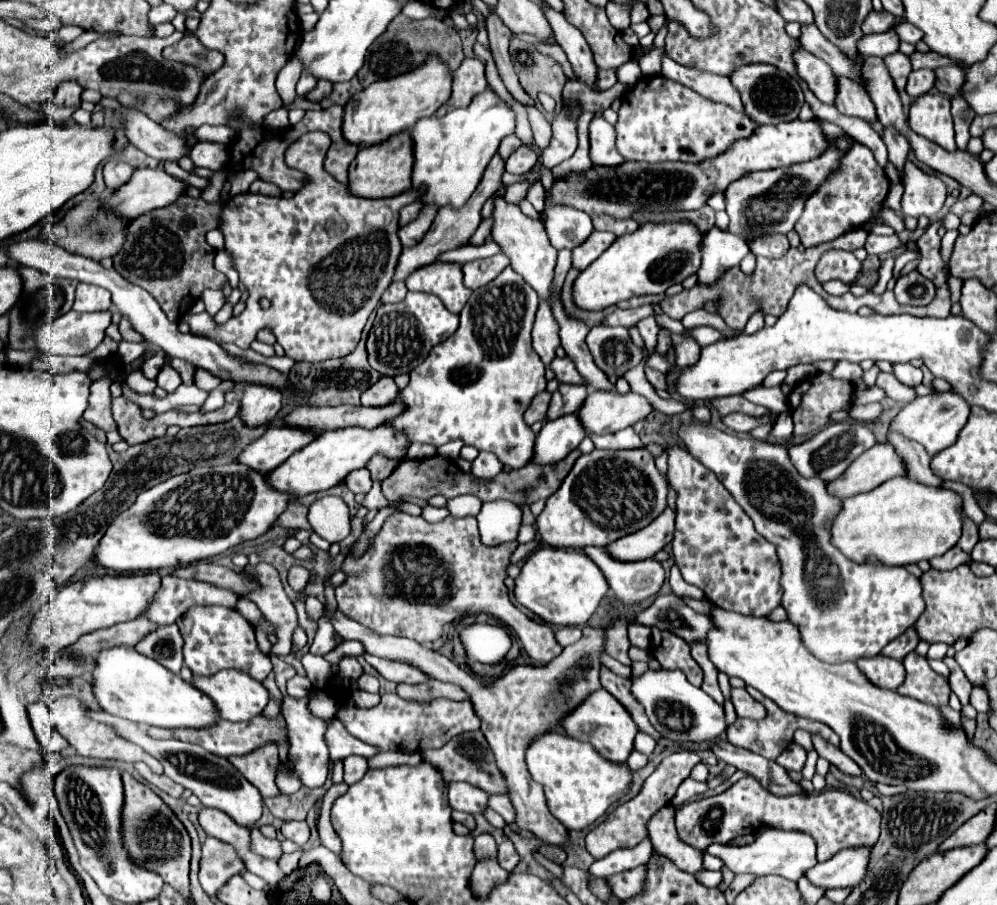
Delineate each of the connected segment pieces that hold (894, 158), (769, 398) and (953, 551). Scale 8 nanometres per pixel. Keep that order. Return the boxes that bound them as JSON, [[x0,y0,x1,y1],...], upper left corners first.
[[884,128,910,180],[743,385,789,413],[930,546,970,570]]

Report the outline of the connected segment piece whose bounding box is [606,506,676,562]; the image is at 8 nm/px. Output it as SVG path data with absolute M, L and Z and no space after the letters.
M668 506L648 528L642 528L640 532L634 532L632 536L624 536L620 540L614 540L608 548L608 552L626 562L644 560L660 552L666 544L672 542L674 536L674 518L676 512Z

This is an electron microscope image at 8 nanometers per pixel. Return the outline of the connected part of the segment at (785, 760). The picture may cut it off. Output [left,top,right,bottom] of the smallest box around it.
[776,742,806,772]

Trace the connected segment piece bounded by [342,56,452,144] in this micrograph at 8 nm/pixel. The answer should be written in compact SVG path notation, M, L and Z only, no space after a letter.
M428 56L420 68L406 72L404 76L394 76L392 80L378 80L368 88L356 92L348 104L344 114L344 138L354 144L378 144L398 132L412 130L416 120L432 116L448 98L452 90L452 72L444 60L438 56Z

